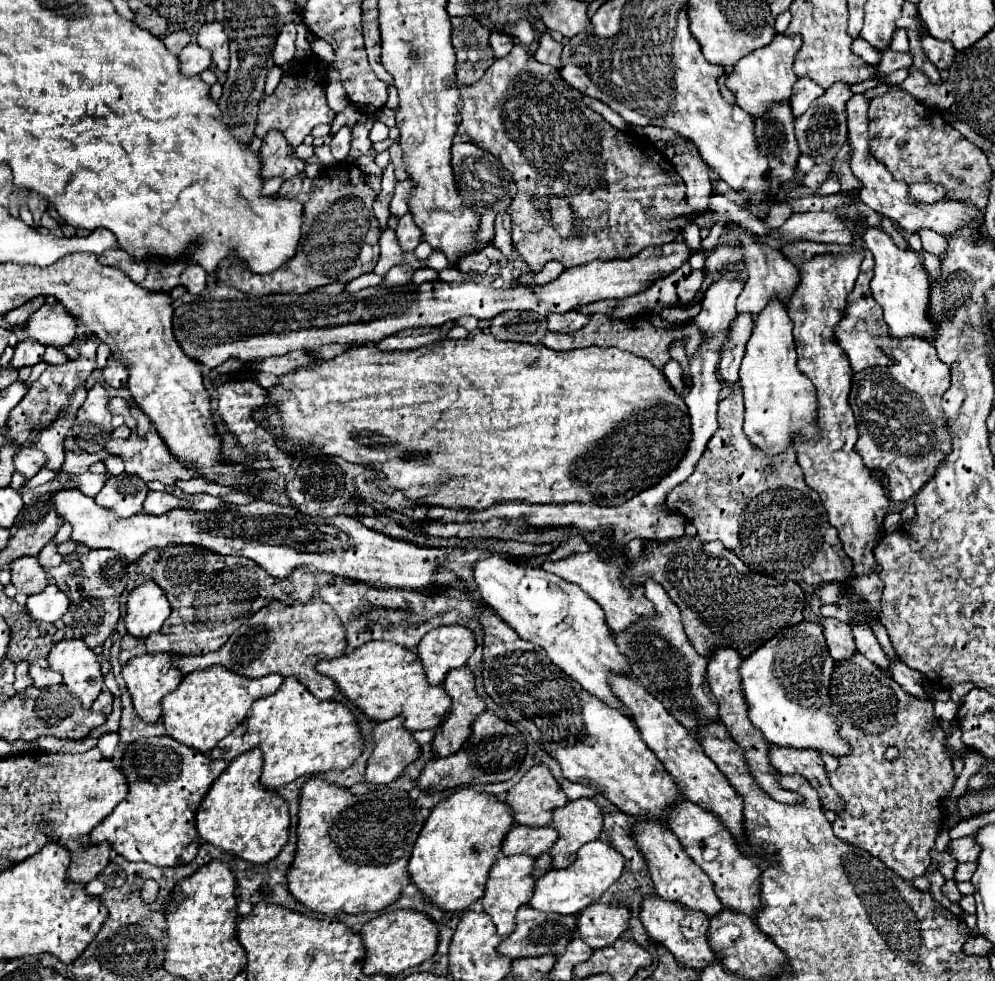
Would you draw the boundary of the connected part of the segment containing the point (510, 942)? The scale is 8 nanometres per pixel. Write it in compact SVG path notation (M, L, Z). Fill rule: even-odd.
M521 906L517 912L517 928L499 944L499 954L509 958L523 958L523 956L543 956L555 954L561 956L567 944L575 938L577 932L577 916L561 916L561 914L547 914L539 912L531 906Z

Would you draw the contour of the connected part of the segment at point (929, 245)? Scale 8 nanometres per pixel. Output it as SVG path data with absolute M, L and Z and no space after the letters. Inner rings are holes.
M921 230L921 240L923 240L923 248L933 254L935 258L943 258L943 254L947 252L947 240L941 238L939 234L933 234L931 230Z

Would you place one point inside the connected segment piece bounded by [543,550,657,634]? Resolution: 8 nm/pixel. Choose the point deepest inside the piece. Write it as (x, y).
(599, 578)

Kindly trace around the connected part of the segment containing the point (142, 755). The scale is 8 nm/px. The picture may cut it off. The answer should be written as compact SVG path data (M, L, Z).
M171 736L141 738L139 742L127 744L127 752L121 760L121 770L127 778L129 794L97 828L93 828L91 840L95 844L109 842L117 850L117 854L121 854L129 862L147 862L155 866L177 866L177 864L185 866L193 862L201 846L199 832L195 830L195 812L203 802L205 794L209 792L211 784L225 768L227 768L225 760L213 760L193 748L183 746Z

